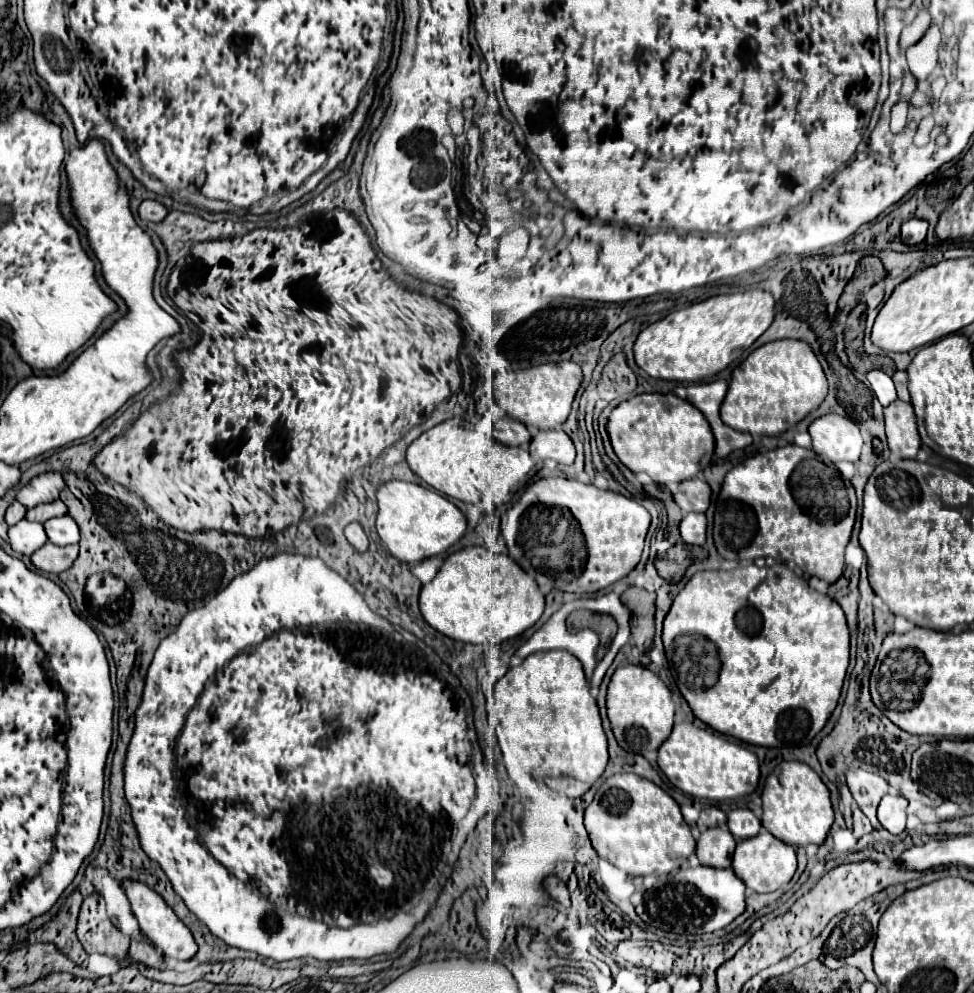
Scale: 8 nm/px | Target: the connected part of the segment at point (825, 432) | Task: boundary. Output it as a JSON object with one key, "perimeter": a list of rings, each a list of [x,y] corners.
{"perimeter":[[[835,413],[817,417],[809,425],[809,435],[813,439],[813,451],[831,463],[859,459],[863,437],[849,417]]]}

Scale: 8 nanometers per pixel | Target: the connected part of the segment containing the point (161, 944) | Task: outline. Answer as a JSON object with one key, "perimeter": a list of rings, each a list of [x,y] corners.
{"perimeter":[[[123,879],[121,887],[123,887],[123,891],[131,903],[131,911],[137,917],[139,927],[145,933],[145,937],[157,949],[161,949],[163,955],[173,957],[173,959],[181,959],[181,961],[189,961],[197,951],[197,943],[195,943],[191,931],[187,929],[187,925],[173,913],[173,909],[163,901],[163,897],[157,891],[153,891],[151,887],[147,887],[145,883],[139,883],[133,879]]]}

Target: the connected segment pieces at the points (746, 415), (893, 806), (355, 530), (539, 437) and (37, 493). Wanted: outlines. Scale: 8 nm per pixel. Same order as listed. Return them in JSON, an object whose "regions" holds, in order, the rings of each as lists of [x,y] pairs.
{"regions":[[[[781,339],[781,341],[765,343],[763,347],[755,349],[743,363],[739,363],[733,369],[729,391],[723,399],[721,415],[723,415],[723,423],[735,427],[737,431],[747,431],[751,435],[781,435],[789,427],[805,419],[811,411],[815,411],[825,399],[825,395],[827,395],[827,379],[813,349],[799,339]]],[[[885,795],[877,809],[879,823],[893,835],[899,835],[905,831],[907,823],[907,799],[901,795]]],[[[351,523],[351,525],[347,525],[347,529],[345,529],[345,537],[347,537],[347,541],[355,547],[355,551],[359,551],[359,553],[367,551],[367,547],[369,547],[369,543],[367,543],[367,535],[365,535],[365,531],[363,531],[363,527],[361,527],[359,523]]],[[[563,429],[539,431],[529,445],[533,459],[555,459],[557,463],[571,465],[575,461],[575,447]]],[[[59,473],[37,475],[17,493],[17,501],[21,505],[25,505],[27,509],[31,509],[35,505],[51,503],[51,501],[59,499],[61,489],[63,489],[63,479]]]]}

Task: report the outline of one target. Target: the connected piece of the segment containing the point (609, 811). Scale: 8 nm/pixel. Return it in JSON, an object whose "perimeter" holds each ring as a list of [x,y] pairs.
{"perimeter":[[[619,773],[607,779],[585,809],[585,817],[587,833],[597,855],[629,875],[669,873],[681,867],[695,851],[693,835],[675,799],[635,773]]]}

